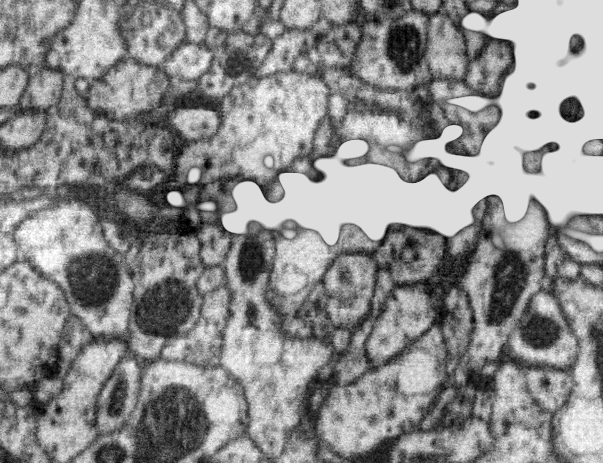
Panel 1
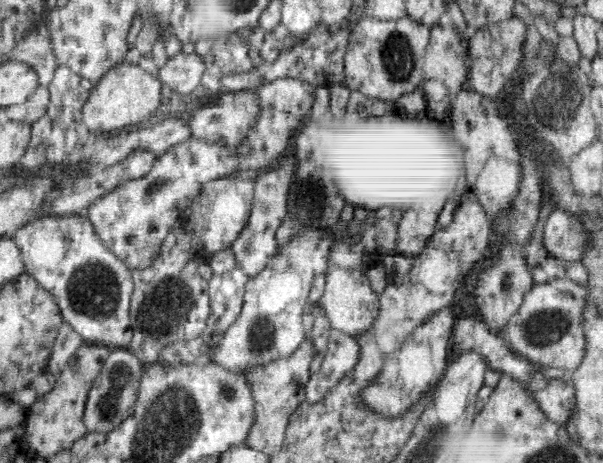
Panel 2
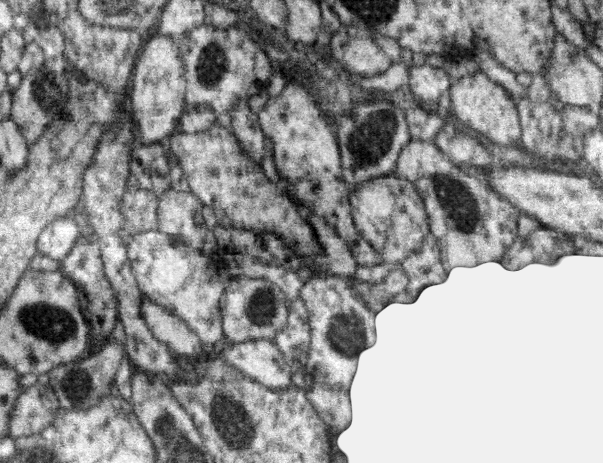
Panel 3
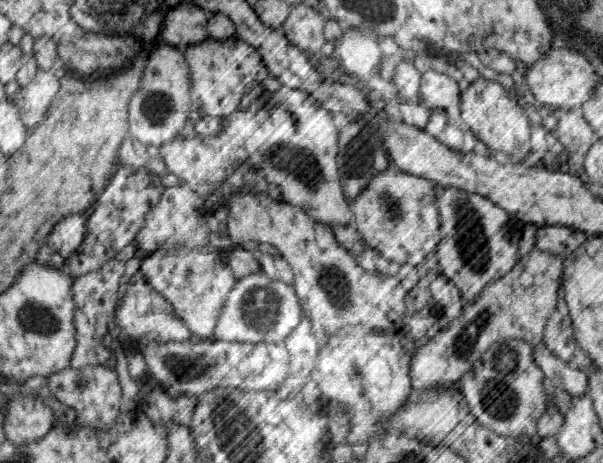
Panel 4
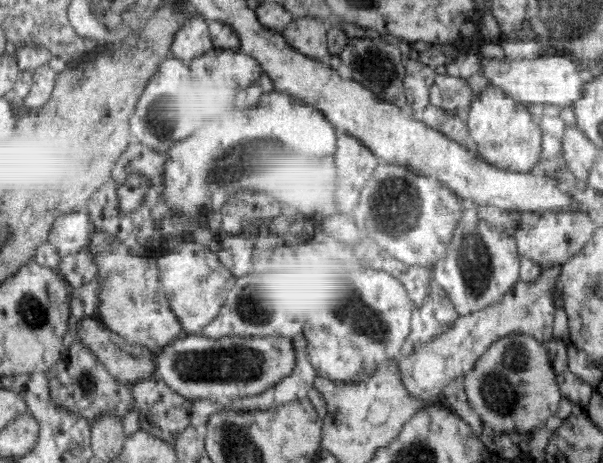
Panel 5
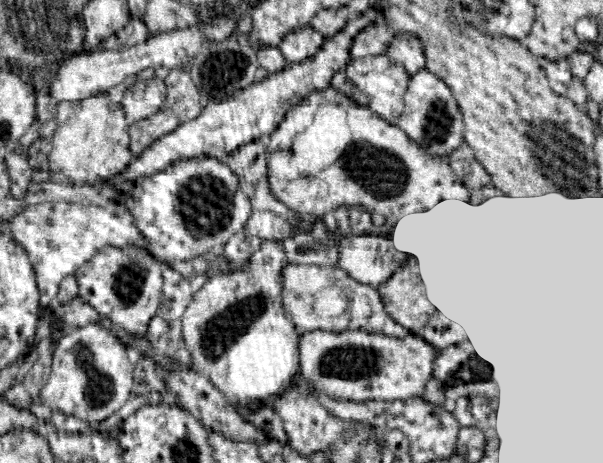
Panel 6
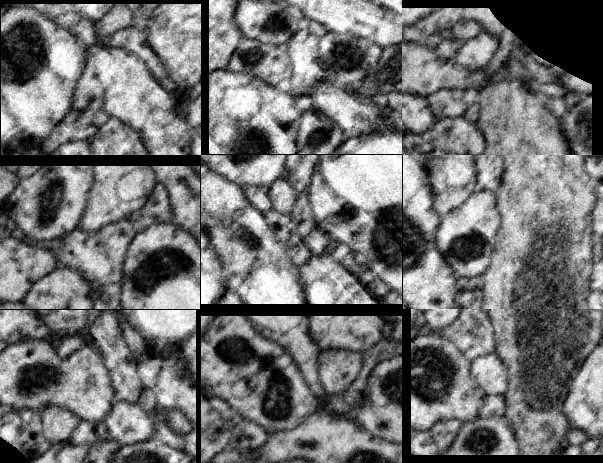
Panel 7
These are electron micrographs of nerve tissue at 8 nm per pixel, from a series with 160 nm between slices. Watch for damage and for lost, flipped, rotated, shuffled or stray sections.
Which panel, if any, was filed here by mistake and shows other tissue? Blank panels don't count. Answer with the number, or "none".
none

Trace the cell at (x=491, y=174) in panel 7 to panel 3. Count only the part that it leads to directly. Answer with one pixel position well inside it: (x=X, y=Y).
(x=182, y=11)

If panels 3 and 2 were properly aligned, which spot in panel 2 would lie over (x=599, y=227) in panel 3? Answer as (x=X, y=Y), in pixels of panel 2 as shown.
(x=3, y=227)

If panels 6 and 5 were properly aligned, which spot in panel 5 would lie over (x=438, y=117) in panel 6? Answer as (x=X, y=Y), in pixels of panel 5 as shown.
(x=164, y=117)

